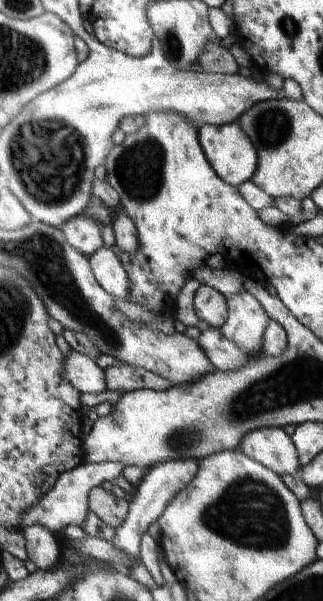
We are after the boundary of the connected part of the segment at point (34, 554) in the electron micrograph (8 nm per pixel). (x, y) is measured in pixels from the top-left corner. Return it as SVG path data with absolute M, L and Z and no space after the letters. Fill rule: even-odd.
M35 524L23 530L27 540L27 554L29 560L37 566L40 571L48 571L59 565L59 543L56 533L48 528Z

